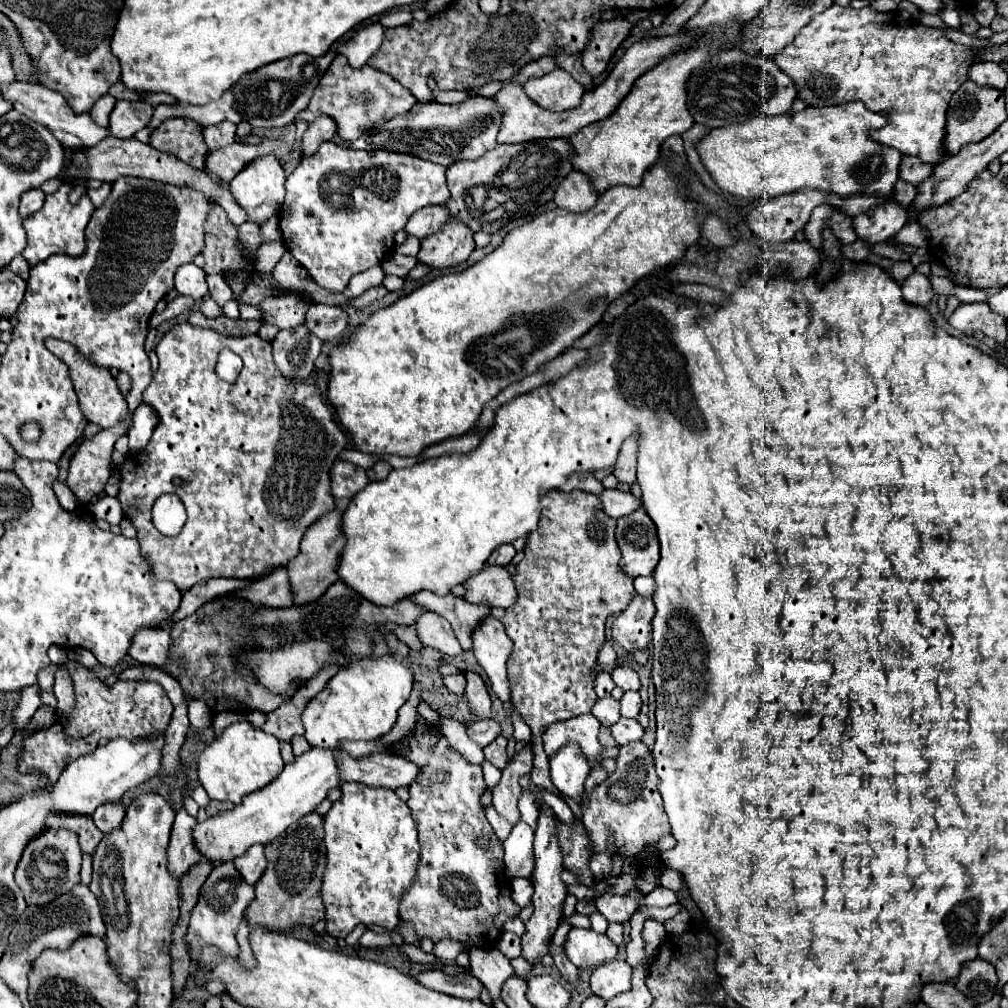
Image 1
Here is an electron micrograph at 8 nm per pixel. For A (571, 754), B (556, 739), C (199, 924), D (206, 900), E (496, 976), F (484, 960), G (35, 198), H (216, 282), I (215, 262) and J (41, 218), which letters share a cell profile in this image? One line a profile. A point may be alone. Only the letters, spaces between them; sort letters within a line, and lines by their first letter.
A
B
C D
E F
G
H
I
J

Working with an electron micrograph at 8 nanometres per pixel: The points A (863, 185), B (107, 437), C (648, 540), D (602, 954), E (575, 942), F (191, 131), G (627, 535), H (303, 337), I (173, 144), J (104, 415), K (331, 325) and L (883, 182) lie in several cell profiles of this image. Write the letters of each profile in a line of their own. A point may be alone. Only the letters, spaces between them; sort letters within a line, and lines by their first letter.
A L
B
C G
D E
F I
H
J
K

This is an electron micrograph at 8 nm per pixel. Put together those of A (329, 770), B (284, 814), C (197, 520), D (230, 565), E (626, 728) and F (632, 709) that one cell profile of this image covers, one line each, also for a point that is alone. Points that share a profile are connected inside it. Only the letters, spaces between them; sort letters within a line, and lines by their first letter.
A B
C D
E
F

